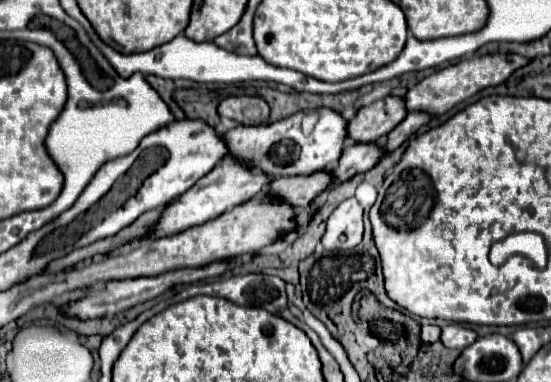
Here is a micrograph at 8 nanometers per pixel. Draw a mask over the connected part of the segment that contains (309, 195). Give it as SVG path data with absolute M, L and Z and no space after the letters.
M319 170L309 176L281 176L269 186L275 196L281 196L297 210L307 210L309 204L331 186L331 172Z

